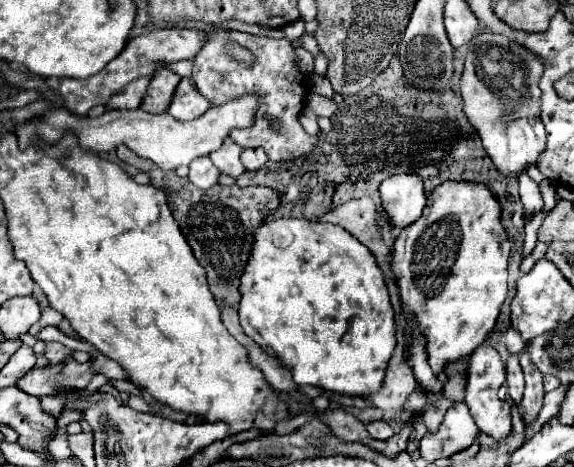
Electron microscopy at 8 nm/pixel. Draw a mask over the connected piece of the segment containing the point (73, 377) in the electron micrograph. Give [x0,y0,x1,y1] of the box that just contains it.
[17,359,97,397]

